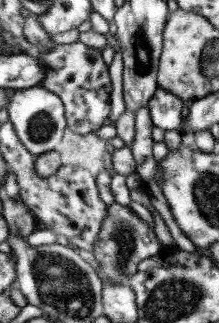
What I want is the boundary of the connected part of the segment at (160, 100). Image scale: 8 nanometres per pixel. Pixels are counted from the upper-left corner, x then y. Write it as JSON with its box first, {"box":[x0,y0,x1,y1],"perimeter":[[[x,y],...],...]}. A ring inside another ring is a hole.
{"box":[147,90,185,130],"perimeter":[[[157,90],[153,94],[153,100],[147,102],[153,128],[179,130],[183,126],[183,116],[181,116],[183,104],[185,102],[181,102],[175,94],[169,94],[165,90]]]}

